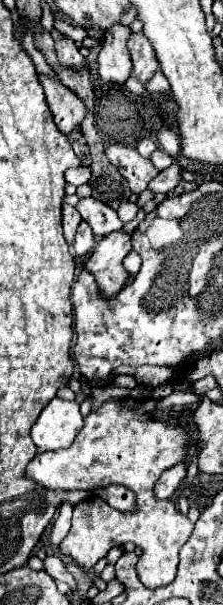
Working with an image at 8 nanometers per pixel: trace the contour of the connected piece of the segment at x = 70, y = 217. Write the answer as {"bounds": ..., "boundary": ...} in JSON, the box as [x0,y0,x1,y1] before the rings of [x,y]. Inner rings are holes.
{"bounds":[63,204,81,246],"boundary":[[[63,204],[63,230],[65,230],[65,240],[67,240],[69,246],[73,244],[73,236],[77,232],[79,222],[81,222],[81,216],[79,216],[77,208],[69,206],[69,204]]]}

